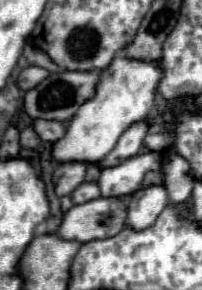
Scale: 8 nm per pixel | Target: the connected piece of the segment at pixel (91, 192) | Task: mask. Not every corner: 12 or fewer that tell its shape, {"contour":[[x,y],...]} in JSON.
{"contour":[[83,182],[73,190],[73,204],[99,198],[99,186]]}

